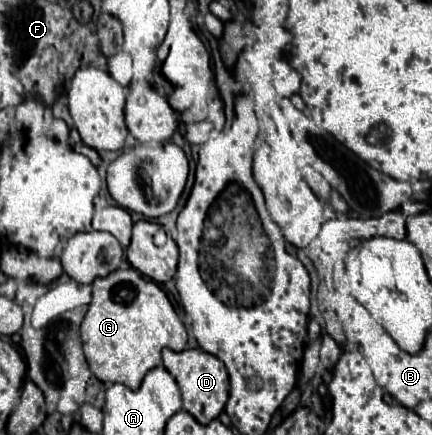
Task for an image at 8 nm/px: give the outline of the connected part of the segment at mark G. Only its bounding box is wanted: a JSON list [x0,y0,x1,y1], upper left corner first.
[80,268,188,390]

